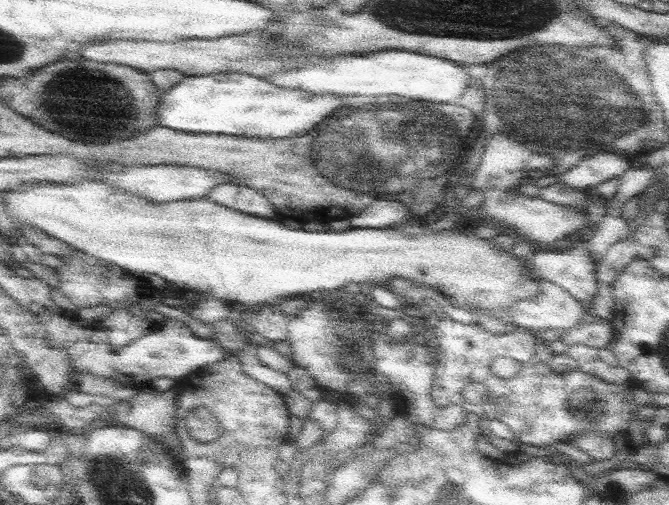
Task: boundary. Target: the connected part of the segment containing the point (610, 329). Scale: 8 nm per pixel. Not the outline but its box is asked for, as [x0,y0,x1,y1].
[561,315,614,348]

